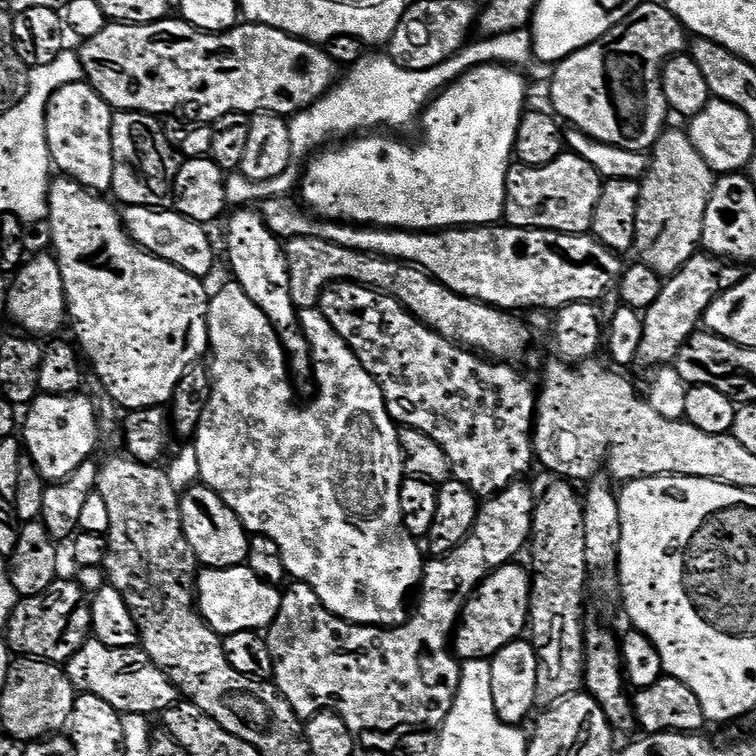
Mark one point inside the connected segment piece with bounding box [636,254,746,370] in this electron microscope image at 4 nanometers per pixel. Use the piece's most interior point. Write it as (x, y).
(677, 314)

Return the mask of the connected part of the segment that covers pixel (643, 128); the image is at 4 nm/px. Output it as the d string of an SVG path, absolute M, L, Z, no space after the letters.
M640 3L625 20L618 22L618 26L611 28L602 38L570 54L551 69L551 111L565 125L592 136L600 143L647 153L655 146L656 139L669 123L667 120L668 116L670 117L670 109L662 91L661 70L671 56L679 56L685 51L684 36L686 37L684 25L677 16L670 14L670 10L665 8L663 3Z

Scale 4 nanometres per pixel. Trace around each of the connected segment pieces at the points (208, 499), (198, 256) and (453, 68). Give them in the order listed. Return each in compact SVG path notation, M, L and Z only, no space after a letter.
M197 482L182 493L180 506L186 541L190 542L190 550L194 550L197 561L204 568L238 568L247 561L250 534L238 514L234 514L214 490Z
M127 206L123 209L122 219L128 236L144 251L186 270L186 274L208 278L216 264L216 252L212 249L209 229L194 222L174 210L147 208L146 206Z
M521 30L510 34L484 36L480 41L469 43L458 55L430 70L406 70L392 61L391 56L365 55L364 59L351 65L339 82L333 83L328 93L306 110L291 117L292 159L300 162L311 157L317 150L357 134L368 134L373 130L396 130L421 119L422 113L433 99L449 84L459 80L465 72L480 64L503 64L509 68L525 70L537 67L531 31Z

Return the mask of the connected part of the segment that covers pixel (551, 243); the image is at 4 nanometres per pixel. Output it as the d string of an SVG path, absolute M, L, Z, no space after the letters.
M284 198L263 201L262 215L265 224L275 236L316 236L319 240L346 246L346 250L358 250L382 258L397 260L423 268L442 286L454 290L471 300L480 300L491 308L503 308L505 312L519 313L519 308L532 310L555 310L574 302L600 302L608 291L620 283L626 267L617 253L611 252L595 236L575 236L565 232L551 232L541 228L513 228L511 226L477 226L475 228L445 228L434 232L407 232L404 228L373 228L362 224L349 224L323 218L313 218L299 203L287 204Z

